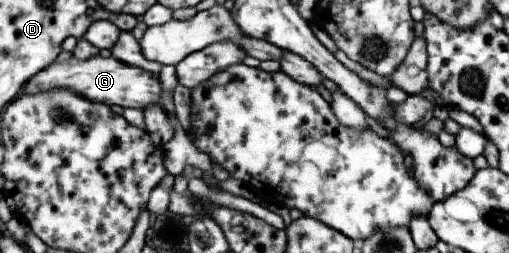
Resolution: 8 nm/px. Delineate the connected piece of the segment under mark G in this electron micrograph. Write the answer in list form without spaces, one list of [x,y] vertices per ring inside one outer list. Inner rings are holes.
[[[101,55],[84,61],[74,56],[64,61],[53,61],[45,69],[36,72],[26,82],[23,93],[36,95],[53,89],[67,89],[83,98],[88,98],[91,102],[140,111],[153,103],[160,104],[162,91],[158,76],[153,76],[140,68],[129,66],[112,56],[104,58]]]

